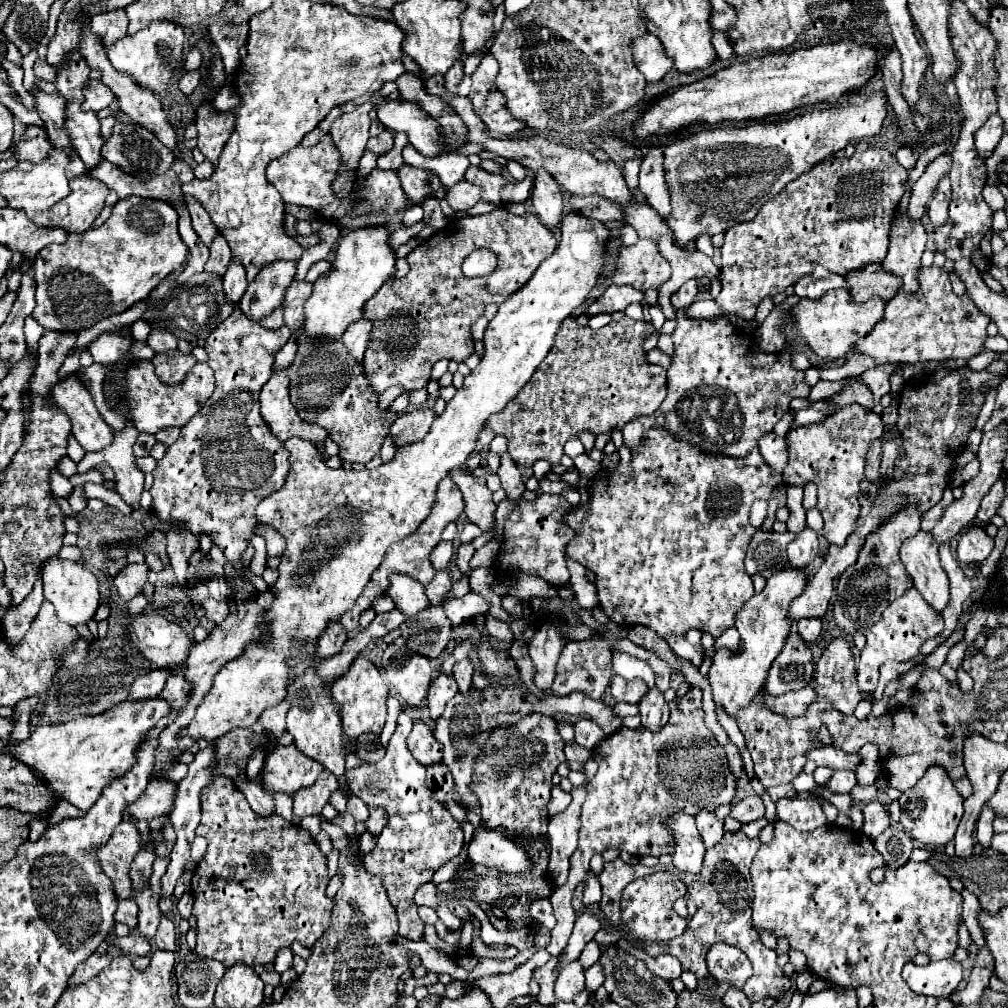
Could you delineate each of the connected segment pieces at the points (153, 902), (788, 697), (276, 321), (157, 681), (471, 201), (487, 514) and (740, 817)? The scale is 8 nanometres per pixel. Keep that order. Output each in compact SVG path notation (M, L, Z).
M145 885L143 891L137 895L135 903L139 907L139 925L137 925L137 929L141 931L141 935L145 935L147 939L153 941L155 931L159 927L159 917L161 917L159 899L155 899L153 893L151 893L151 887Z
M811 683L807 687L803 687L801 691L793 691L793 693L785 693L781 697L771 697L767 695L765 697L767 705L771 709L775 709L777 713L781 715L787 715L789 719L791 717L799 717L803 715L803 711L807 709L807 705L811 705L815 701L815 691L811 687Z
M277 307L271 315L267 315L263 321L261 321L267 329L279 329L283 325L283 309Z
M155 669L145 675L139 675L129 689L129 701L155 699L159 695L159 691L163 691L163 687L165 687L167 673L171 673L171 671L169 669Z
M463 179L457 185L453 185L451 189L447 189L447 197L445 199L449 201L449 205L455 211L467 211L481 199L481 189Z
M463 467L451 471L449 475L465 499L465 515L471 523L481 527L483 533L493 531L495 523L495 503L491 499L491 491L485 485L485 477L475 477L467 473Z
M757 795L747 797L747 799L743 799L741 803L733 805L733 809L731 809L731 813L729 813L729 817L737 819L737 821L741 821L741 823L757 821L757 819L761 819L763 815L765 815L765 805L763 805L761 797L757 797Z

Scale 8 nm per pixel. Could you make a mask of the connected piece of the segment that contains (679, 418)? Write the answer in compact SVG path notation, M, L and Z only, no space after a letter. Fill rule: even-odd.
M677 311L677 327L673 331L675 353L671 357L671 367L667 369L667 399L663 405L645 417L635 417L623 427L623 441L625 445L635 451L641 443L643 429L647 427L667 427L675 437L691 439L693 431L701 439L701 447L709 453L729 455L729 457L743 457L749 455L757 441L775 427L775 423L789 411L789 403L795 397L809 397L811 387L805 383L805 373L795 369L791 363L791 355L795 353L797 345L787 343L787 349L779 353L762 352L757 342L745 335L741 335L731 323L725 319L705 321L705 319L687 319L683 311ZM715 405L723 405L723 409L713 415L709 409Z

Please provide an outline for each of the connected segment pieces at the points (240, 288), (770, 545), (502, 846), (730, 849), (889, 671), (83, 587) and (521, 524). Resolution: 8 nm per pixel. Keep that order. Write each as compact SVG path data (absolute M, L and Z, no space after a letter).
M233 259L231 265L229 265L227 275L223 277L223 293L225 293L227 303L239 305L245 289L247 289L245 271L243 271L243 267L239 267L239 263L235 263L235 259Z
M757 531L749 543L745 567L749 575L763 575L765 579L773 573L779 573L787 567L787 545L795 535L775 533L775 531Z
M479 825L467 847L467 855L473 863L483 863L487 867L503 867L503 871L527 871L527 855L523 849L515 847L505 835Z
M743 831L737 833L725 833L723 839L707 849L703 869L699 875L689 875L689 873L679 873L681 881L687 887L689 899L697 905L695 915L689 921L689 929L679 935L677 939L671 939L669 945L661 947L657 943L645 943L645 953L651 957L659 955L675 955L681 961L683 971L691 971L697 975L697 987L703 987L703 979L707 979L705 971L705 955L711 945L723 941L727 945L739 947L751 961L755 975L745 983L743 991L747 999L761 1001L767 997L781 999L791 987L791 979L781 971L777 965L777 953L773 949L767 949L761 941L757 931L751 925L751 879L749 879L749 865L755 857L755 851L759 849L761 841L759 839L749 839Z
M921 654L915 657L915 659L911 659L907 662L885 662L879 669L880 677L878 682L878 687L875 691L875 693L871 693L871 699L873 699L873 703L875 701L879 701L881 697L883 697L883 691L886 687L886 685L893 680L898 675L907 672L908 670L912 669L912 667L920 663L923 659L925 659L924 656Z
M47 559L43 563L43 597L53 603L57 617L69 625L79 625L87 623L97 607L99 607L99 585L97 577L81 563L75 561L65 561L65 559Z
M509 453L501 455L501 467L497 471L501 477L501 485L507 491L507 497L517 503L517 509L521 511L521 519L517 523L505 521L505 557L501 561L501 567L513 569L519 567L521 571L545 579L549 585L567 585L569 583L569 571L565 563L565 547L575 537L573 529L563 525L563 515L571 509L571 505L561 495L541 495L535 501L524 501L522 493L526 489L522 475L511 459Z

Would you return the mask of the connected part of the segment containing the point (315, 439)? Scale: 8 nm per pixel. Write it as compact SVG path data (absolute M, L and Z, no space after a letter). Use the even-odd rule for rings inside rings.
M281 369L279 373L273 373L271 379L265 383L259 395L261 417L279 441L301 437L321 447L323 439L327 437L327 431L321 431L317 425L309 425L309 423L303 423L303 419L299 419L297 411L289 401L287 371L289 369Z

